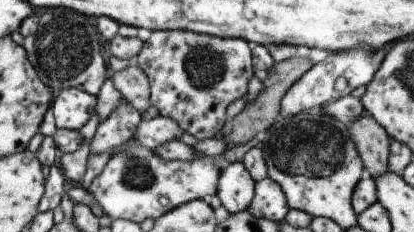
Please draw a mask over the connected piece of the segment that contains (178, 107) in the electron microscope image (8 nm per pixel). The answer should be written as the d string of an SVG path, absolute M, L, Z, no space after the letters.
M179 29L152 30L149 38L142 42L139 54L134 56L132 61L145 73L145 76L147 77L150 90L150 104L155 106L157 112L159 112L159 116L174 120L182 132L187 132L187 134L190 134L195 140L213 139L219 136L221 127L227 118L225 115L227 104L229 104L231 100L235 100L235 98L245 98L248 89L247 83L249 82L249 79L253 77L253 70L251 69L251 53L247 47L247 42L243 39L237 39L235 37L222 39L203 33L194 33Z

